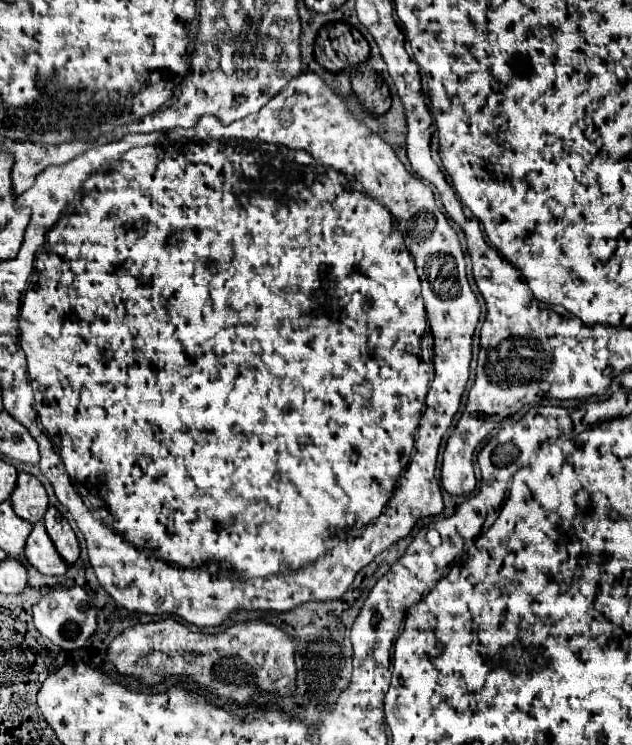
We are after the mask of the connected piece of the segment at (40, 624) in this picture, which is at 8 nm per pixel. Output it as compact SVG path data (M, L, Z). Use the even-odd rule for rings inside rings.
M75 586L71 590L49 592L45 598L41 598L41 602L37 602L33 606L33 614L35 614L35 628L45 638L49 638L53 644L61 646L63 650L79 650L79 648L83 648L87 638L97 628L97 608L91 602L89 594L81 586Z

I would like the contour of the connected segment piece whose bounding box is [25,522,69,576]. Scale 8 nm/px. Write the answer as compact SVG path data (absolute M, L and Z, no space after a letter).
M43 522L35 524L29 534L25 544L25 558L31 566L35 566L41 574L47 576L63 576L69 570L67 562L57 554Z

